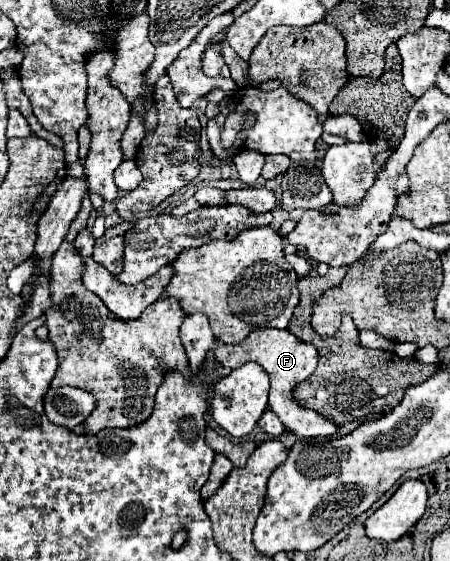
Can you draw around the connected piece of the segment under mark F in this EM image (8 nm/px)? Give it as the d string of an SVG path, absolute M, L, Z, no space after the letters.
M257 328L243 342L239 342L239 344L221 344L219 348L215 348L213 354L215 354L215 360L221 366L227 366L227 368L239 368L245 362L257 362L267 372L267 376L271 380L269 408L281 418L285 428L289 428L295 436L305 440L305 438L317 438L317 436L331 436L331 434L337 432L337 426L333 422L329 422L327 418L323 418L321 414L317 414L313 410L301 408L291 396L295 384L299 384L307 376L311 376L315 366L317 366L317 350L315 350L315 346L297 340L287 330Z

